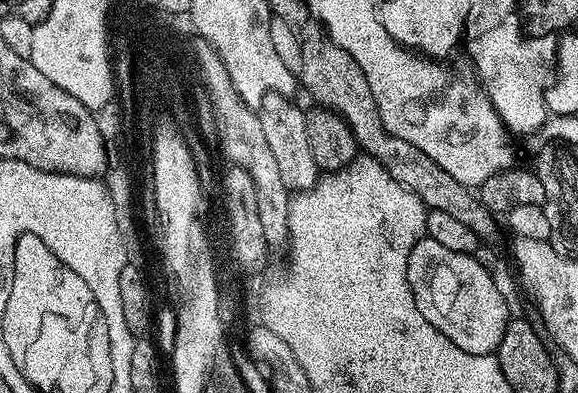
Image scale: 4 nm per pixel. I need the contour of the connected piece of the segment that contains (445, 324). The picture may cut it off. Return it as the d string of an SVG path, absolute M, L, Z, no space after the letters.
M423 236L412 247L412 255L408 255L408 283L412 287L412 295L416 299L416 307L420 307L420 315L432 323L460 351L468 351L472 355L493 354L497 350L500 339L504 339L504 331L507 323L512 320L512 313L506 306L507 294L496 287L492 275L480 267L480 263L474 258L472 253L461 253L460 251L451 251L441 243L436 243L436 239Z

